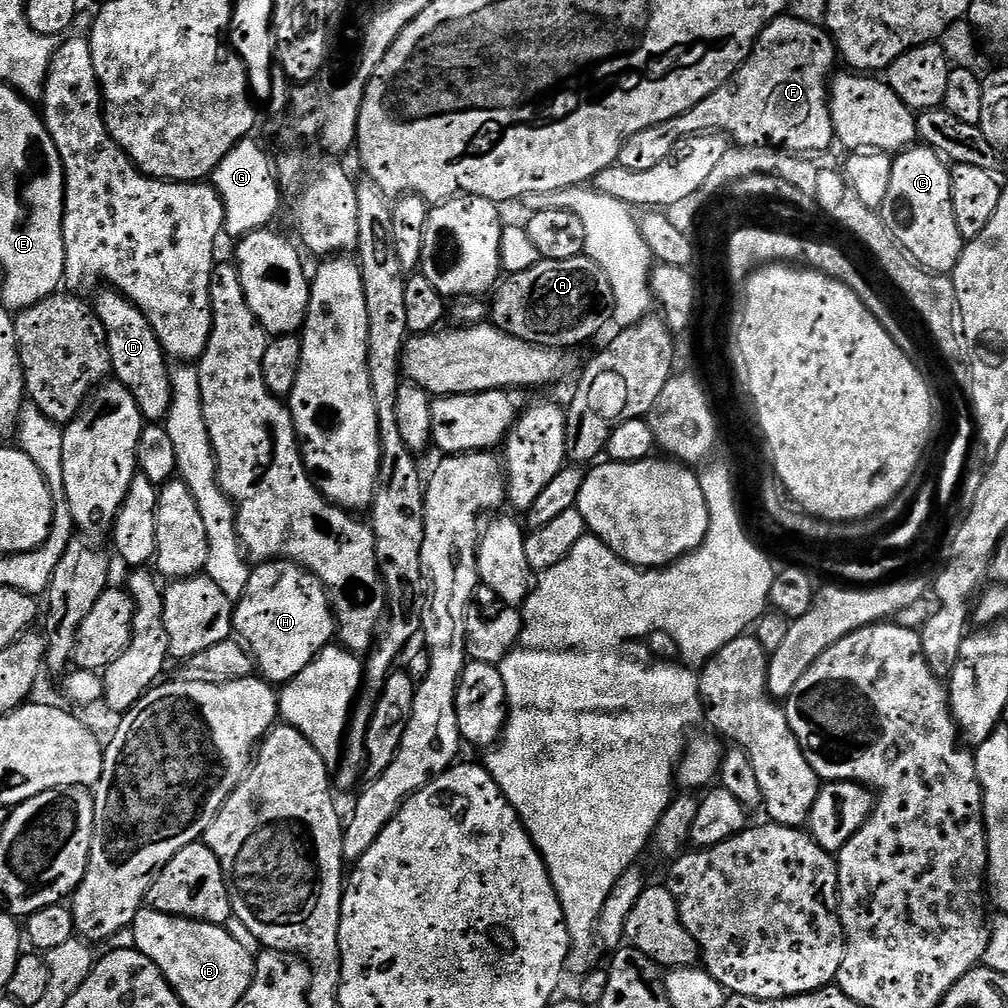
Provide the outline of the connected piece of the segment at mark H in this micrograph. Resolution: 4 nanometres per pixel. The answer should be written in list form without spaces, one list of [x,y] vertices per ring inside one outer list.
[[[269,560],[252,568],[246,594],[235,601],[232,626],[251,652],[259,675],[273,686],[283,686],[302,674],[316,655],[333,643],[338,632],[329,589],[293,560]]]

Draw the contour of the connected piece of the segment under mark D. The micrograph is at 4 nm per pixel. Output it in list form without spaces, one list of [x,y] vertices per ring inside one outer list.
[[[115,290],[100,291],[95,293],[94,311],[108,335],[106,343],[114,378],[126,386],[130,394],[134,394],[145,421],[163,421],[172,401],[172,373],[169,357],[158,342],[158,334],[154,334],[154,326],[150,326],[146,314],[142,314],[142,310],[138,310],[138,306],[134,306],[134,302],[127,300],[122,293]]]

